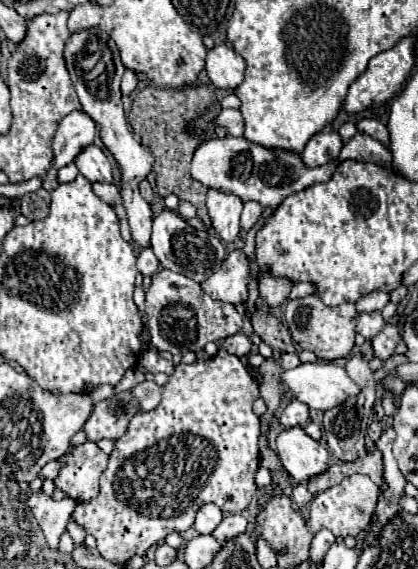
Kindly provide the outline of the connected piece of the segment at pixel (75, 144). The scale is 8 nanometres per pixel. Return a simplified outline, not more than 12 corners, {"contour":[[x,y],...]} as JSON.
{"contour":[[87,112],[67,114],[53,140],[53,168],[45,190],[57,188],[57,170],[95,140]]}

